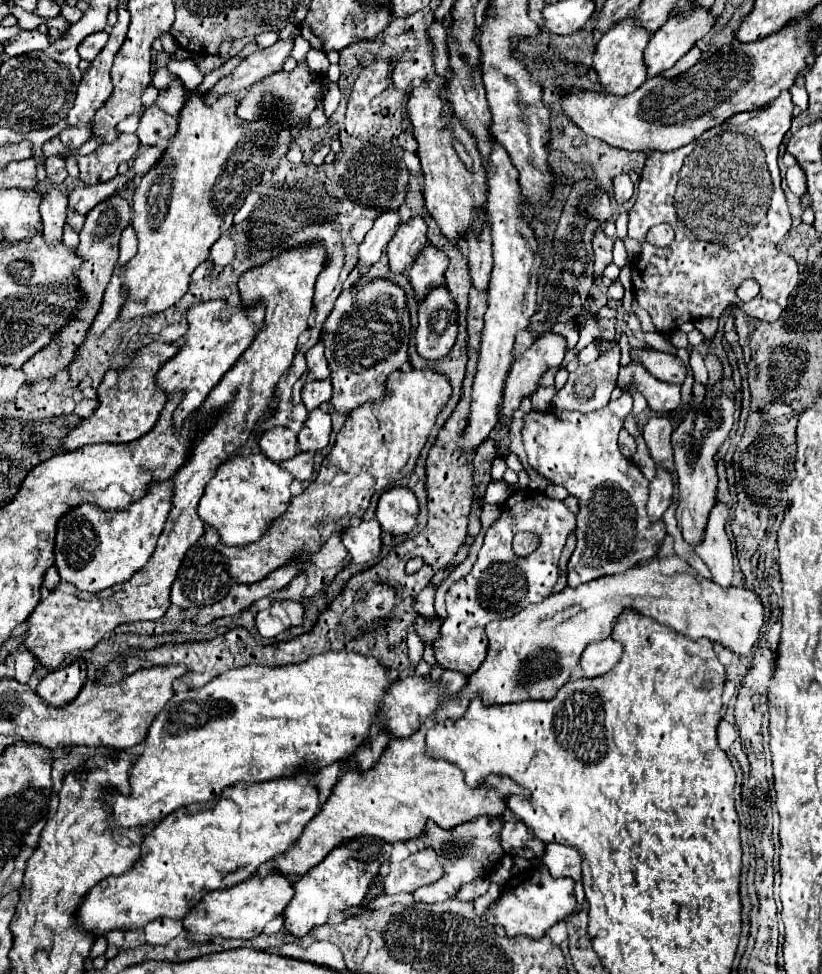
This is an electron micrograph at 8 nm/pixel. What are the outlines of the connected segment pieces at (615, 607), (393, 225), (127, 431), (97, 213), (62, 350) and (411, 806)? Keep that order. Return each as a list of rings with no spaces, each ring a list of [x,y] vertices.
[[[678,556],[654,558],[624,574],[602,576],[578,588],[566,586],[562,592],[544,598],[540,604],[530,604],[512,618],[492,620],[486,628],[488,656],[484,664],[468,678],[458,698],[444,704],[432,720],[456,720],[464,716],[466,704],[476,694],[486,706],[552,700],[568,682],[584,648],[590,642],[608,638],[614,620],[626,608],[650,616],[690,640],[704,636],[742,658],[750,656],[764,626],[764,606],[756,592],[748,588],[722,588],[700,576]]]
[[[384,212],[374,220],[374,226],[368,230],[364,242],[358,246],[358,276],[366,278],[372,264],[380,260],[380,256],[386,252],[388,242],[392,240],[394,232],[398,230],[398,214],[396,212]]]
[[[152,342],[144,348],[136,350],[134,360],[124,368],[108,370],[102,384],[98,386],[98,402],[100,406],[94,410],[90,418],[80,420],[76,428],[72,428],[66,438],[62,440],[64,450],[76,450],[86,444],[96,442],[132,442],[142,438],[146,432],[150,432],[158,420],[158,414],[162,412],[166,404],[166,394],[156,388],[154,374],[166,364],[174,354],[178,352],[172,344]]]
[[[114,194],[112,198],[96,204],[96,208],[92,208],[86,214],[86,222],[84,222],[84,228],[80,232],[80,246],[76,248],[76,252],[80,252],[80,256],[86,260],[84,266],[80,270],[76,270],[76,276],[80,278],[82,294],[86,296],[84,306],[76,312],[76,320],[82,320],[84,326],[92,324],[92,320],[94,320],[94,316],[100,308],[104,290],[106,290],[106,286],[108,286],[108,282],[114,274],[114,266],[118,262],[120,234],[126,226],[130,226],[130,218],[132,218],[132,208],[130,208],[128,200],[124,200],[118,194]]]
[[[80,326],[80,328],[70,328],[72,332],[76,334],[56,334],[56,338],[52,340],[50,346],[46,346],[44,350],[40,350],[36,356],[32,356],[32,360],[28,360],[22,370],[26,372],[26,382],[38,382],[38,380],[44,380],[44,378],[52,378],[56,376],[56,372],[64,370],[70,360],[74,358],[74,352],[76,348],[84,342],[84,334],[86,334],[86,328]]]
[[[428,720],[408,740],[392,740],[378,764],[366,774],[348,770],[332,788],[324,808],[310,820],[300,840],[284,856],[274,860],[274,868],[288,876],[304,874],[320,864],[338,844],[358,836],[376,836],[392,844],[398,840],[404,842],[418,838],[424,832],[428,818],[432,818],[440,828],[454,828],[478,816],[502,816],[506,810],[504,796],[516,792],[522,794],[524,788],[506,776],[490,776],[484,786],[468,788],[460,768],[446,760],[430,760],[424,752],[424,736],[430,726],[434,726],[432,720]]]

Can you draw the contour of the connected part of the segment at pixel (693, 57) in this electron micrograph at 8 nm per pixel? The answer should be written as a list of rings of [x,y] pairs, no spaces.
[[[694,46],[690,52],[686,52],[676,64],[674,64],[674,68],[672,70],[668,70],[668,72],[664,72],[664,76],[670,76],[670,78],[674,78],[674,76],[678,76],[678,74],[682,74],[682,72],[686,72],[688,68],[692,68],[698,60],[700,60],[700,48],[698,46]]]

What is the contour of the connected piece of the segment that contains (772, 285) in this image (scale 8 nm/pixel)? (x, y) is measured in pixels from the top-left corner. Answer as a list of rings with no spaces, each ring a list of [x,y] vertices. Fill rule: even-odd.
[[[782,92],[766,108],[740,112],[740,116],[732,116],[732,120],[710,128],[684,148],[672,152],[648,152],[638,184],[638,196],[630,208],[628,236],[638,240],[642,248],[632,262],[632,292],[638,306],[650,314],[658,332],[676,332],[684,322],[694,322],[708,316],[720,318],[732,304],[740,306],[748,316],[766,322],[776,322],[786,310],[788,298],[798,284],[798,264],[794,258],[778,250],[778,240],[782,240],[792,228],[792,216],[780,188],[776,158],[782,138],[792,122],[792,108],[794,104],[790,100],[790,92]],[[688,160],[692,160],[692,172],[686,174],[688,182],[682,182],[680,172]],[[662,222],[668,222],[674,228],[676,238],[670,246],[656,248],[646,242],[646,232]],[[748,278],[760,284],[760,294],[750,302],[742,302],[736,296],[736,288]]]

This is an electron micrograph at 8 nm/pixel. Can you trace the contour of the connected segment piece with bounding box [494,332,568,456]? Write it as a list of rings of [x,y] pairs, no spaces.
[[[548,332],[548,334],[542,334],[538,340],[534,340],[534,344],[532,344],[520,358],[514,360],[514,364],[512,364],[512,368],[510,368],[510,374],[508,374],[508,380],[506,380],[506,388],[504,388],[504,408],[502,408],[502,414],[504,414],[506,426],[500,428],[498,434],[496,434],[496,438],[494,438],[494,440],[496,440],[498,454],[504,454],[504,456],[508,454],[508,444],[510,444],[510,440],[508,440],[510,416],[512,416],[512,412],[514,412],[516,408],[520,408],[520,400],[522,400],[524,396],[530,396],[530,394],[536,390],[538,378],[540,378],[540,374],[542,374],[544,370],[548,370],[548,368],[558,368],[558,366],[562,364],[566,352],[568,352],[566,338],[560,336],[560,334],[554,334],[554,332]]]

